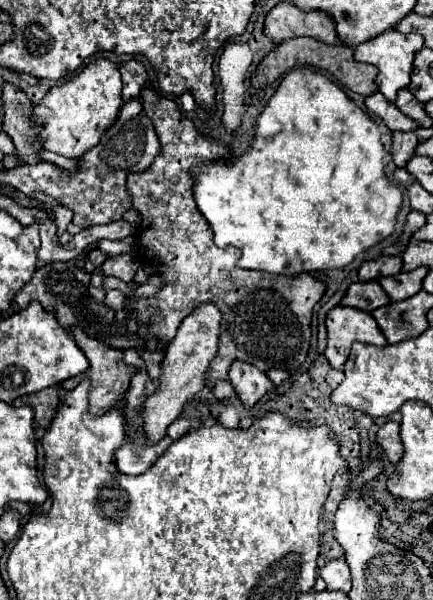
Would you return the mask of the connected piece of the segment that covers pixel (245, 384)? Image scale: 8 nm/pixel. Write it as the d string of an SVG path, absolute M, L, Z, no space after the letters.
M240 360L232 362L228 374L230 374L228 376L230 384L234 386L238 398L246 408L254 406L274 386L264 372L260 372L248 362L240 362Z

